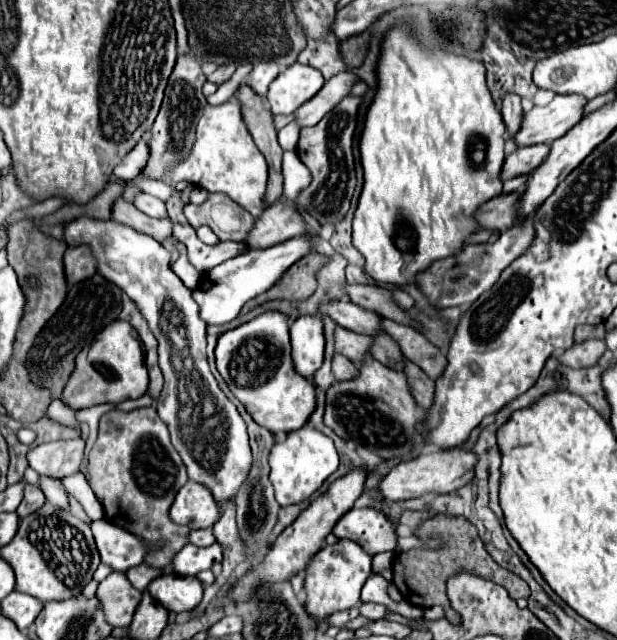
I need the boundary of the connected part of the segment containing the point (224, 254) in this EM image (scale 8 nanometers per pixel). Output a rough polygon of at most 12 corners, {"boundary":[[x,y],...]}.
{"boundary":[[193,227],[189,237],[189,263],[199,273],[247,251],[241,243],[225,241],[205,245]]}

